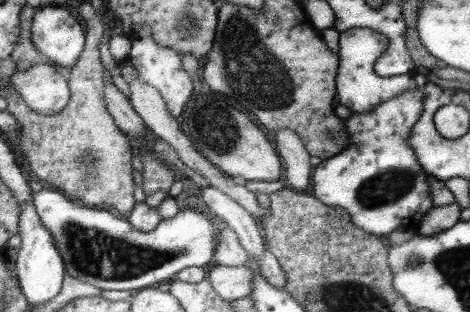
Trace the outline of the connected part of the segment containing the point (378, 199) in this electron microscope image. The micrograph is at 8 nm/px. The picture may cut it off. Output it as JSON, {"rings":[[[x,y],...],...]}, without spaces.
{"rings":[[[407,89],[401,95],[381,103],[373,113],[351,115],[345,121],[351,133],[351,145],[337,157],[321,161],[311,175],[313,197],[325,205],[335,205],[351,213],[355,227],[387,237],[399,227],[417,227],[431,211],[431,191],[427,171],[419,165],[415,151],[409,147],[409,135],[423,113],[425,93]]]}

